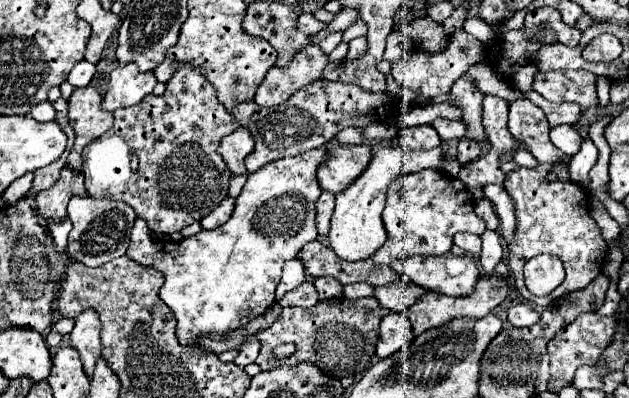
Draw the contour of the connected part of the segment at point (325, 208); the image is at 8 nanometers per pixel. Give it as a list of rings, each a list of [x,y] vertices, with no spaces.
[[[323,192],[317,200],[317,216],[315,216],[317,232],[321,236],[327,236],[327,232],[329,232],[329,220],[331,220],[333,208],[335,208],[335,196],[331,192]]]

